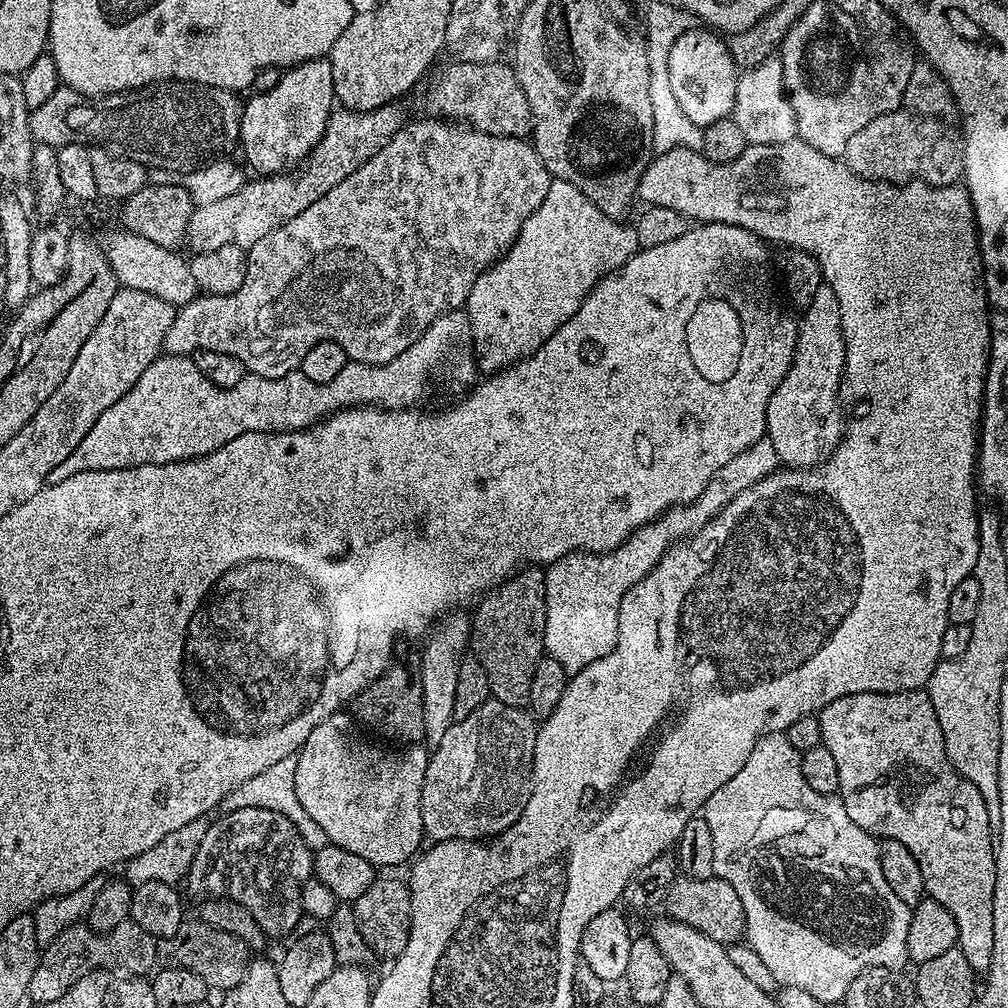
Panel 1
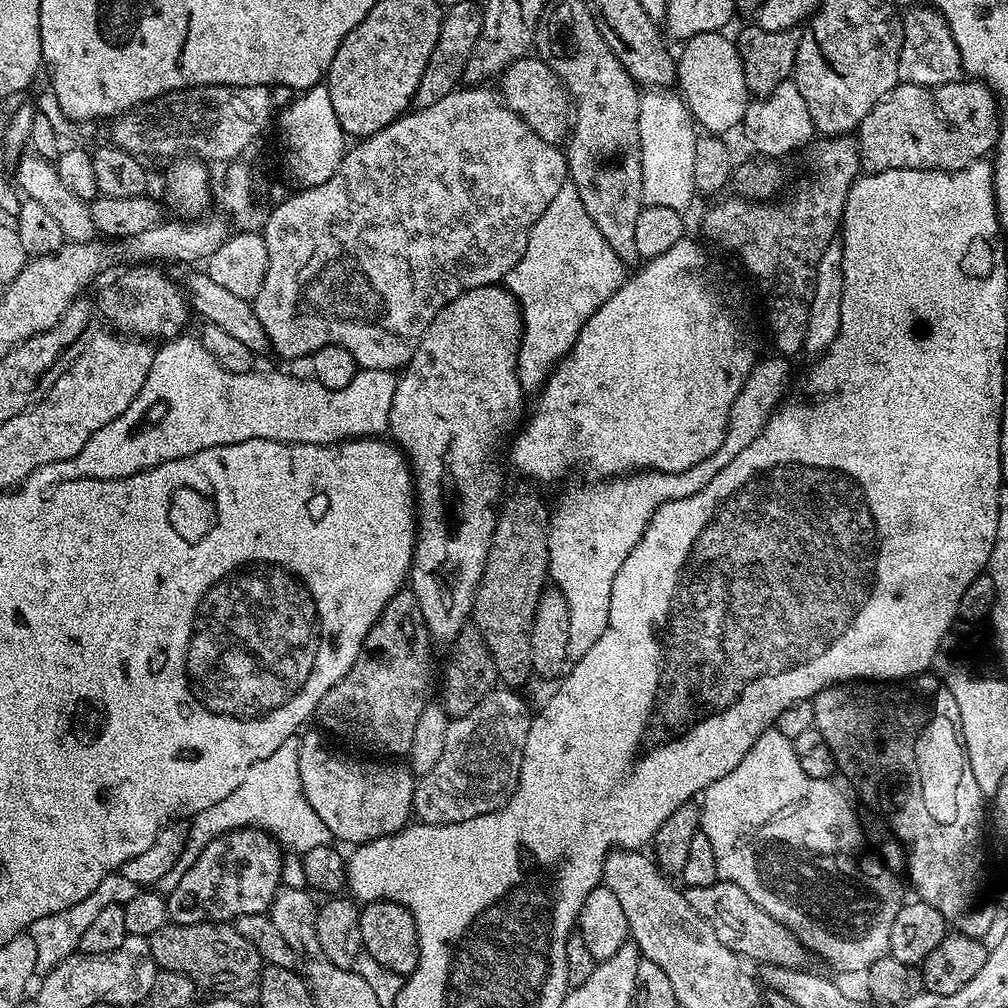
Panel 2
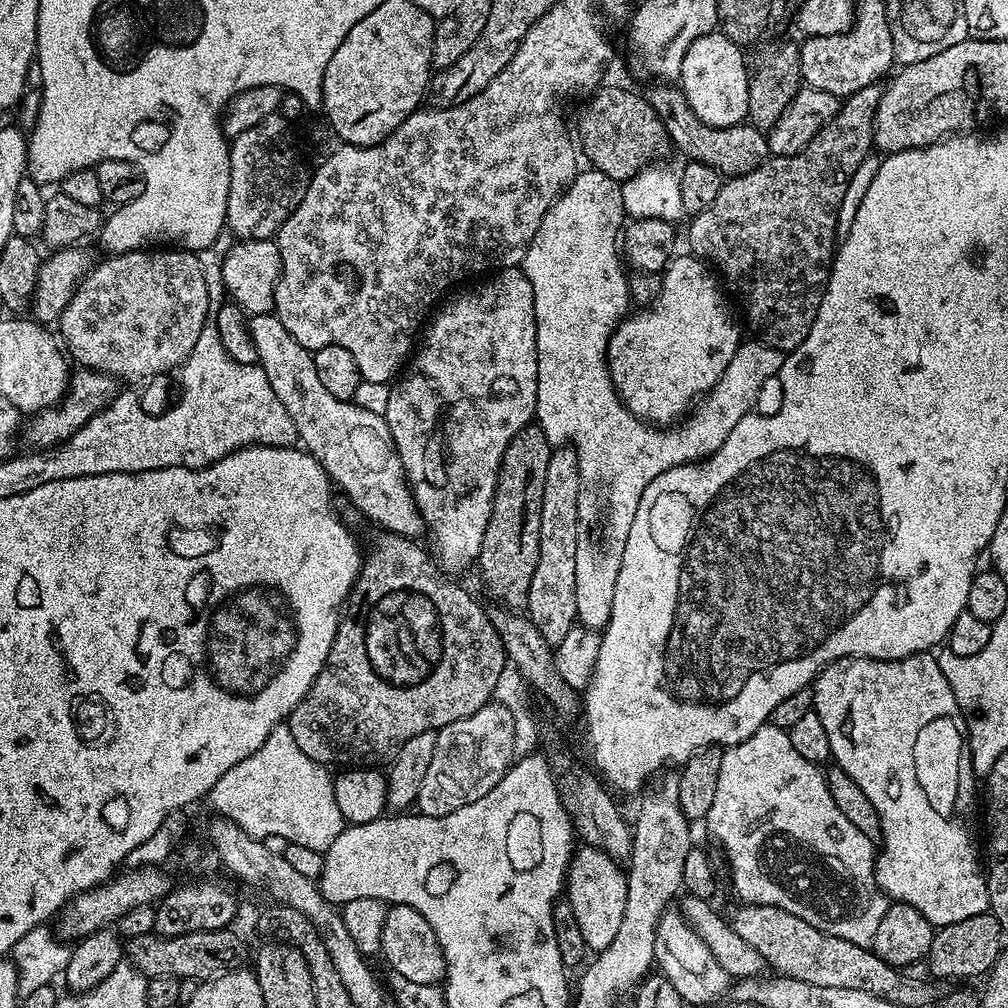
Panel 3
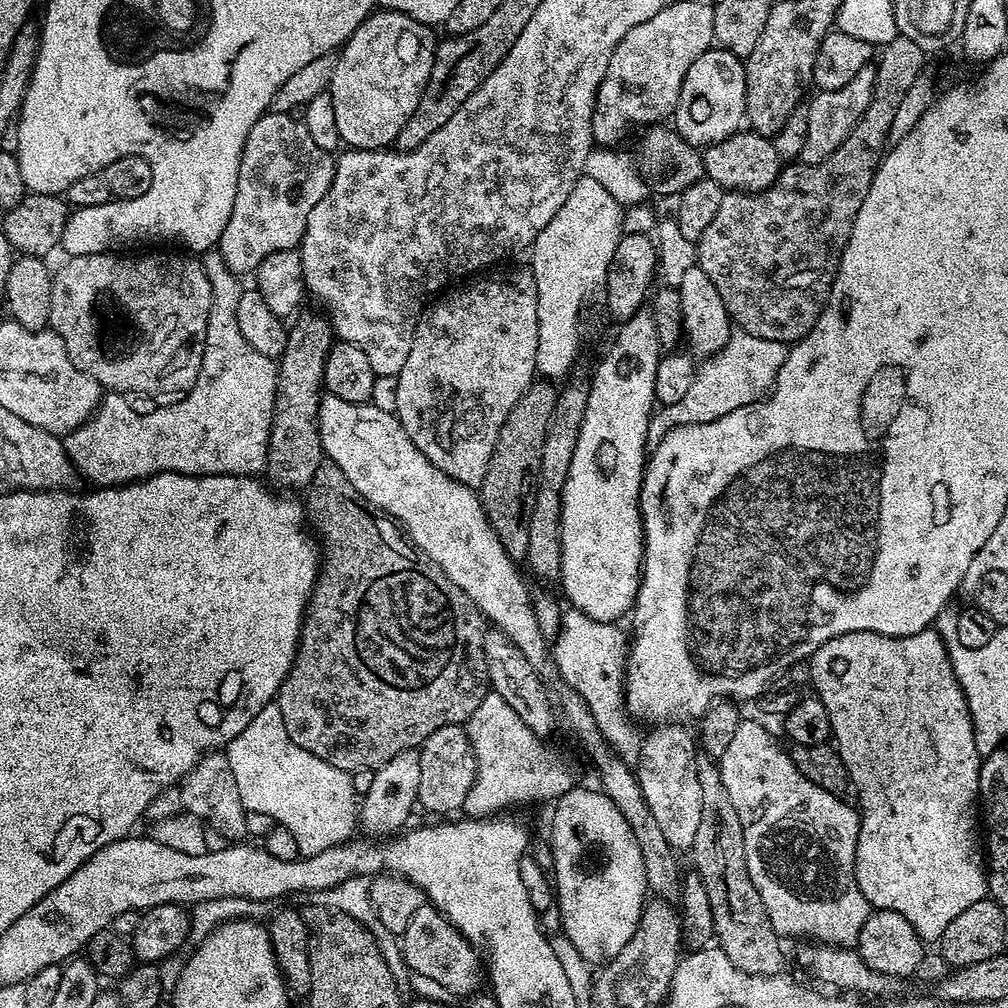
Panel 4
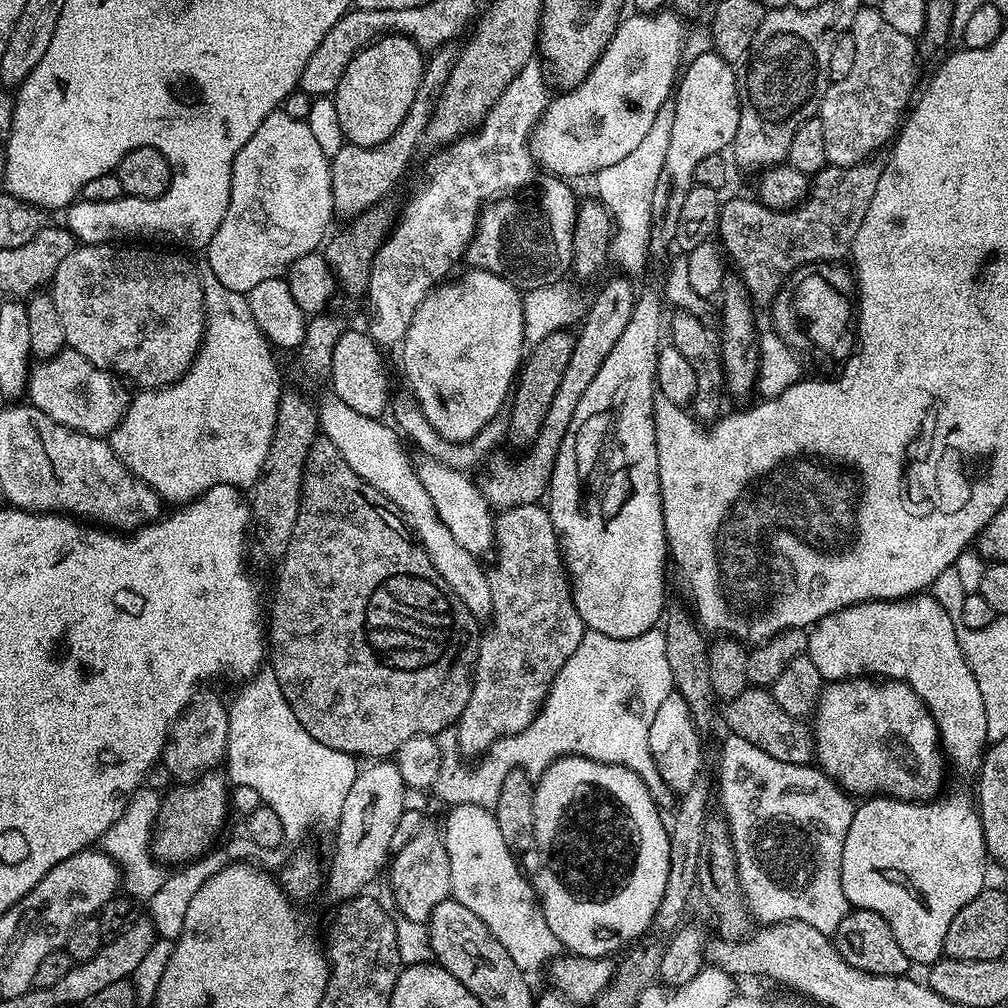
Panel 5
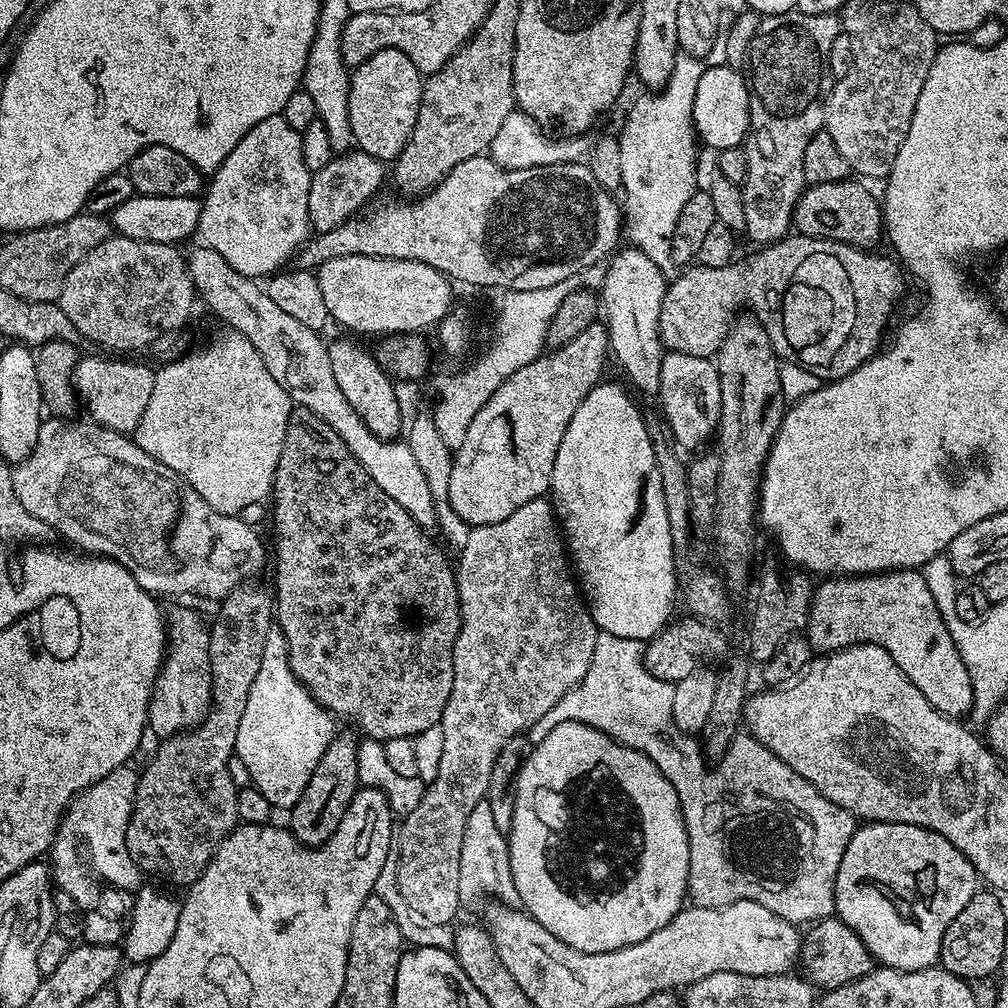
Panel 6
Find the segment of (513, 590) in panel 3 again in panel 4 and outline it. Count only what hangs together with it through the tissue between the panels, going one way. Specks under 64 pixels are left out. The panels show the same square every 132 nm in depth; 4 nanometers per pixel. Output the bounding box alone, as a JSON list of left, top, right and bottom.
[478,378,557,562]

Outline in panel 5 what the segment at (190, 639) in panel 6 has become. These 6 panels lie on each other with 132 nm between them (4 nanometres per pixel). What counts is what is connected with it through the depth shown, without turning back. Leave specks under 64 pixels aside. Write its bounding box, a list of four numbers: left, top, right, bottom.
[162,695,228,782]

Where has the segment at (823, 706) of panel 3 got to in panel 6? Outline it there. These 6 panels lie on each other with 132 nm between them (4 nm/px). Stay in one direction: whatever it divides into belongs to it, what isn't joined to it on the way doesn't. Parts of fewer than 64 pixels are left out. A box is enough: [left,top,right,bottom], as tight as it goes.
[806,570,978,972]

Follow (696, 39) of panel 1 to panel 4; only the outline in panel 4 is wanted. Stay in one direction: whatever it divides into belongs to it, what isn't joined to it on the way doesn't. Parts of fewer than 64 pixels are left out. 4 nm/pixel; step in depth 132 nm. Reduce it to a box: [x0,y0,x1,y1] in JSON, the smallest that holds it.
[674,46,746,146]

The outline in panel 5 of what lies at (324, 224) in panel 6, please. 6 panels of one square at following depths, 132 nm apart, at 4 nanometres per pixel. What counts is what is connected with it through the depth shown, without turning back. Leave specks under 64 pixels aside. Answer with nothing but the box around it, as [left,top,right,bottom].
[330,43,458,218]

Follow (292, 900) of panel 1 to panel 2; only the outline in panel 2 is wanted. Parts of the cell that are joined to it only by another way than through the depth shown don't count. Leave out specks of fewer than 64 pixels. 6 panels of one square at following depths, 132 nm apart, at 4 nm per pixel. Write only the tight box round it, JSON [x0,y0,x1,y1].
[167,828,282,924]

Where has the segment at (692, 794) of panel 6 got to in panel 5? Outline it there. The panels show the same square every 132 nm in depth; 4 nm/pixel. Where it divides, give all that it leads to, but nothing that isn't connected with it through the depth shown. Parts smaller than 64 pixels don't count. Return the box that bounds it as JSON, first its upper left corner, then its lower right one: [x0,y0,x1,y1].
[434,627,854,934]

